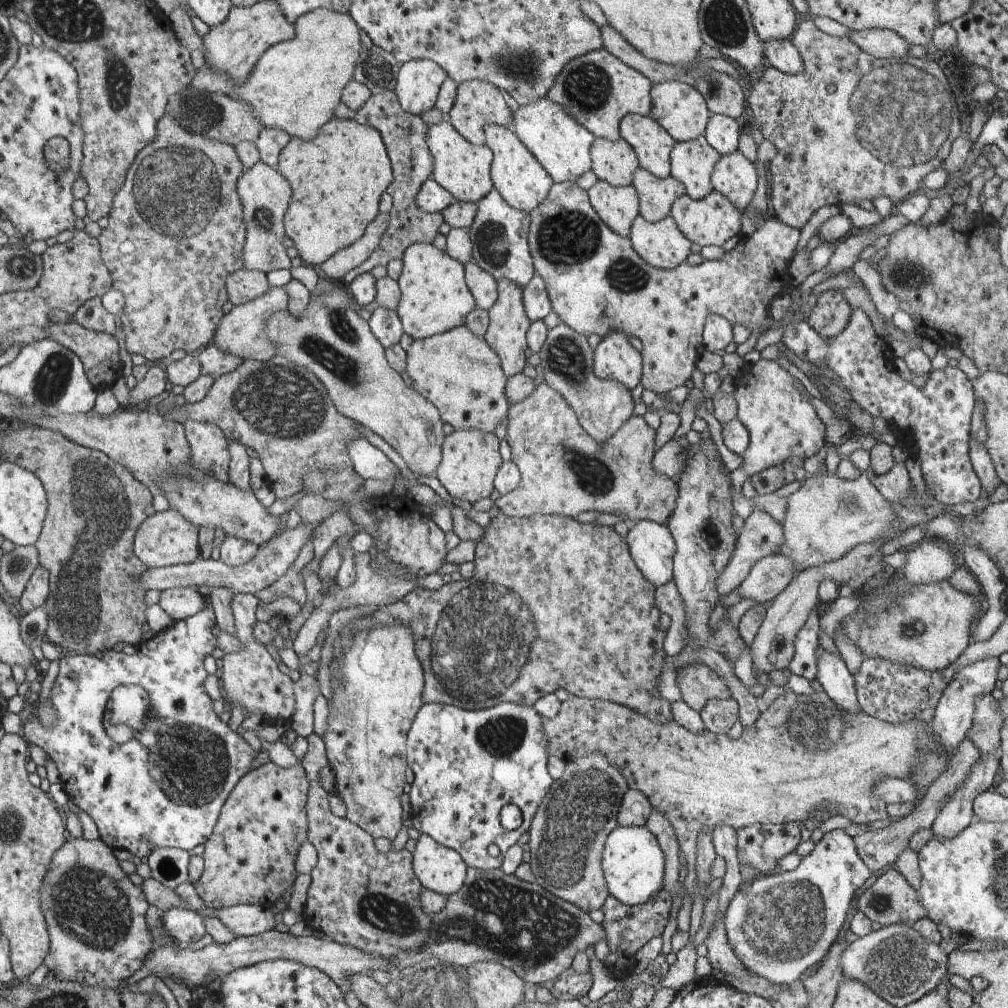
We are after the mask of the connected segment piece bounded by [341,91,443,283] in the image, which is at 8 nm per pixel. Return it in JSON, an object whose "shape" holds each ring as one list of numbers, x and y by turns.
{"shape":[[385,91,372,94,362,108,356,110,353,119,360,124,375,127,375,130,382,135,386,153,389,155,393,167,394,180,387,189,387,194,392,198,392,206,388,212,388,225,375,250,362,263,348,270,342,276,341,279,348,283,361,273,369,273,374,266,380,264,385,267,390,260,400,260,403,251,410,244,417,241,432,243,438,232,437,228,443,221,440,212,426,213,416,205,416,194,419,192,420,186,432,174,432,156,426,145,427,125,421,120,421,117,405,112,394,91]]}

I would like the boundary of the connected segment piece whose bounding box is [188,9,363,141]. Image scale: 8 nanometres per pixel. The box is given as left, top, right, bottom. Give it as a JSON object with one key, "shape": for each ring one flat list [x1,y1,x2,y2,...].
{"shape":[[310,10,309,13,299,16,292,26,294,37,270,46,258,58,258,62,243,85,234,85,223,73,213,72,204,60,203,66,195,72,188,87,205,93,225,93,233,99,245,101,252,108,262,128,277,127,290,137,310,141,318,130,333,118,335,107,341,102,343,90,353,80,354,70,363,47,359,41,358,25,345,11]]}

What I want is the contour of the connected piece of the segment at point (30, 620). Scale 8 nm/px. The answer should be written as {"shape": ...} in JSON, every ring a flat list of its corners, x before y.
{"shape":[[43,606,21,614,19,617,20,639,31,649,32,656,37,658,36,661,43,658,39,652,39,646,41,642,46,641,46,624,46,612]]}

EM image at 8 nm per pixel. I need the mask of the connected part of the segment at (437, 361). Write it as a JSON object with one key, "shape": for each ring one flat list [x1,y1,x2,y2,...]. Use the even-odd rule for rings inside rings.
{"shape":[[464,324,446,333,413,339,405,353,407,354,405,371,412,380,411,387,429,402,434,403,441,412,441,418,455,429,473,427,491,433,506,416,510,406,505,395,508,378,502,370,501,359,484,337,473,334]]}

